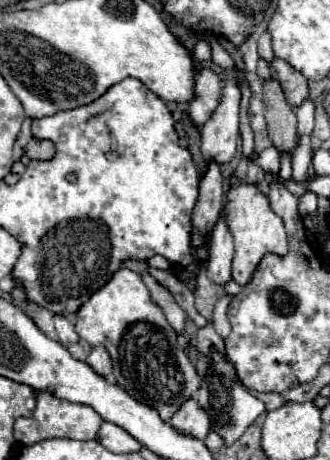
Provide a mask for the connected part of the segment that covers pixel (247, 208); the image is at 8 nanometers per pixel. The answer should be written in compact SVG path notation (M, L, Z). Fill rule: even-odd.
M236 184L230 186L226 192L226 202L224 202L224 216L226 216L226 224L228 230L234 238L234 262L232 262L232 280L236 280L240 286L246 284L246 280L250 280L250 272L254 272L254 268L258 266L258 260L262 260L262 256L266 252L276 252L276 254L286 254L288 248L288 240L286 240L286 232L284 232L284 224L282 218L278 214L272 212L268 198L254 186L254 184Z

